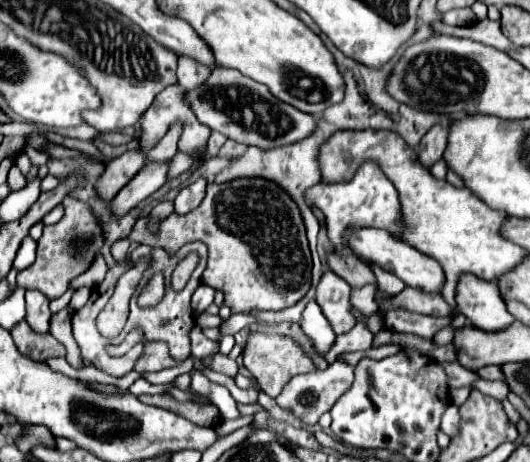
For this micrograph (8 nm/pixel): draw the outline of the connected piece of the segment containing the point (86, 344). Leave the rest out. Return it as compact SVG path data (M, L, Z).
M126 261L126 263L118 263L118 265L114 265L112 269L108 269L106 279L102 281L102 285L98 285L98 287L96 287L96 291L94 291L92 299L90 299L90 301L88 301L88 303L86 303L82 309L78 309L78 311L74 313L74 317L72 317L74 339L76 339L76 341L78 341L78 345L80 345L82 357L84 357L84 359L88 359L88 361L92 361L96 369L100 369L100 371L104 371L104 373L108 373L108 375L114 375L114 377L122 377L124 373L132 371L134 361L138 359L138 355L140 355L140 351L142 351L142 343L138 343L136 347L132 347L132 349L130 349L126 355L122 355L122 357L112 357L112 355L108 355L106 345L110 345L112 341L110 341L110 339L106 339L106 337L102 337L102 335L98 333L96 325L94 325L96 315L102 311L102 307L106 305L106 301L110 299L110 295L112 295L112 291L114 291L114 285L116 285L118 277L124 273L124 271L122 271L122 267L124 267L124 271L126 271L126 269L128 269L128 261Z

